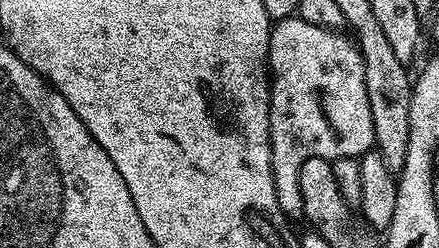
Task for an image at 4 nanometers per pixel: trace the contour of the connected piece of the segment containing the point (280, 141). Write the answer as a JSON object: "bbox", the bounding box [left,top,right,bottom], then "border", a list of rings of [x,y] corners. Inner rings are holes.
{"bbox":[270,17,375,220],"border":[[[300,17],[285,18],[273,23],[270,27],[270,147],[272,148],[272,166],[274,172],[274,183],[276,194],[280,200],[282,211],[291,220],[301,219],[302,197],[300,196],[300,164],[309,158],[357,158],[361,159],[363,154],[375,149],[374,128],[372,126],[372,108],[368,106],[368,88],[364,88],[364,64],[362,54],[358,50],[357,41],[349,33],[342,30],[329,30],[320,28],[316,24],[308,24],[308,20]]]}

